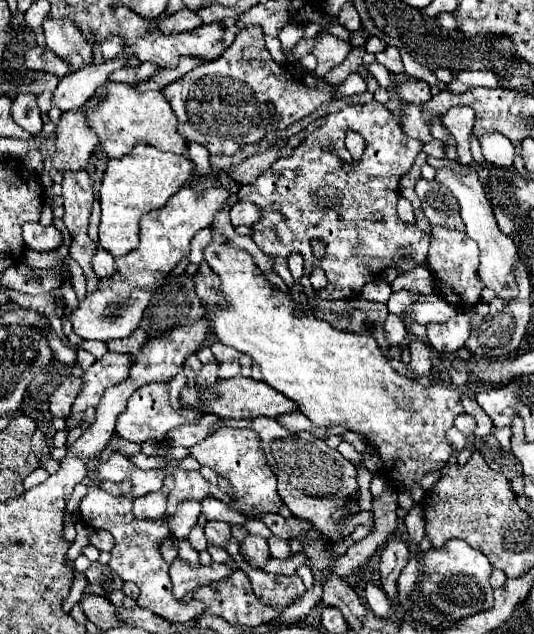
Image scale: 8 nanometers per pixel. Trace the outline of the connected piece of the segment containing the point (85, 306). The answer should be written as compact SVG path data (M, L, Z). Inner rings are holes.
M185 185L167 201L163 209L149 211L145 217L141 217L139 247L115 259L117 273L109 279L101 279L101 289L79 301L79 307L69 317L73 331L81 339L99 339L105 343L111 339L129 337L137 329L153 289L157 289L157 285L161 285L169 271L189 255L189 241L197 231L213 225L215 213L227 207L229 195L231 191L223 185L209 187L203 193L193 191L189 185Z

